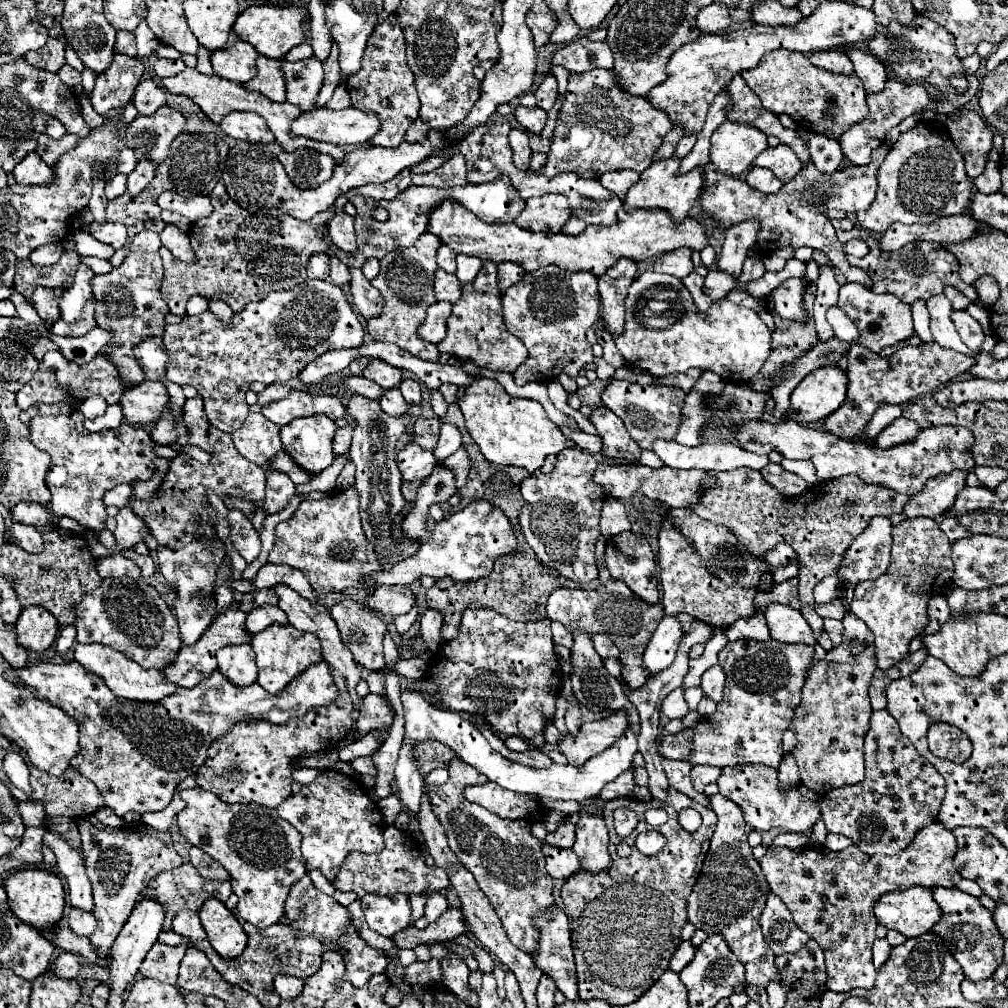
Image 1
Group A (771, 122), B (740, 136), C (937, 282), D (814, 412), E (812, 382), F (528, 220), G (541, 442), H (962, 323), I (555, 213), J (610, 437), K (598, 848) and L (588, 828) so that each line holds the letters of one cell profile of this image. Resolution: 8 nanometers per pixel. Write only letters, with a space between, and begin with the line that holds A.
A
B
C
D E
F I
G
H
J
K L

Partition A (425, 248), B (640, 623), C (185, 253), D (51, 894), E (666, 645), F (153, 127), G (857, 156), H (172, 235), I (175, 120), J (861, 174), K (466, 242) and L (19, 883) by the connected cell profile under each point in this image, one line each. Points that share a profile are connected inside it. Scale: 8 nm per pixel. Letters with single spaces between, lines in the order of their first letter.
A
B
C H
D L
E
F I
G
J
K

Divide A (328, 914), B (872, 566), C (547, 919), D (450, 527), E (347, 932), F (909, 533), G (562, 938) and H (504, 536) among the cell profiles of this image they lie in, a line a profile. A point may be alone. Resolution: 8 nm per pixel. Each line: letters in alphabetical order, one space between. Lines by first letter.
A E
B
C G
D H
F

